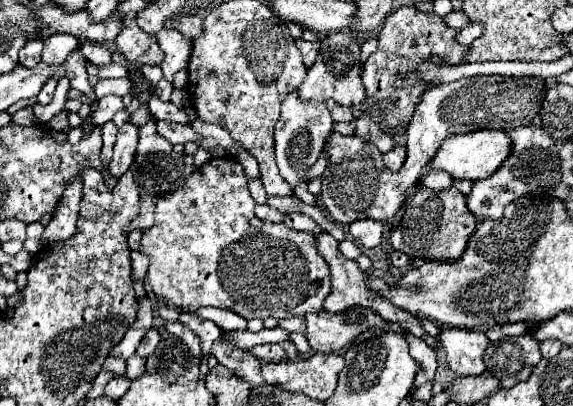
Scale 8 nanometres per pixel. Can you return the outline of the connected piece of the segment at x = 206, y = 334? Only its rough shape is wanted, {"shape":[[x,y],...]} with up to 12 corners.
{"shape":[[180,313],[182,323],[200,337],[204,377],[210,370],[210,347],[222,335],[222,329],[198,315]]}

